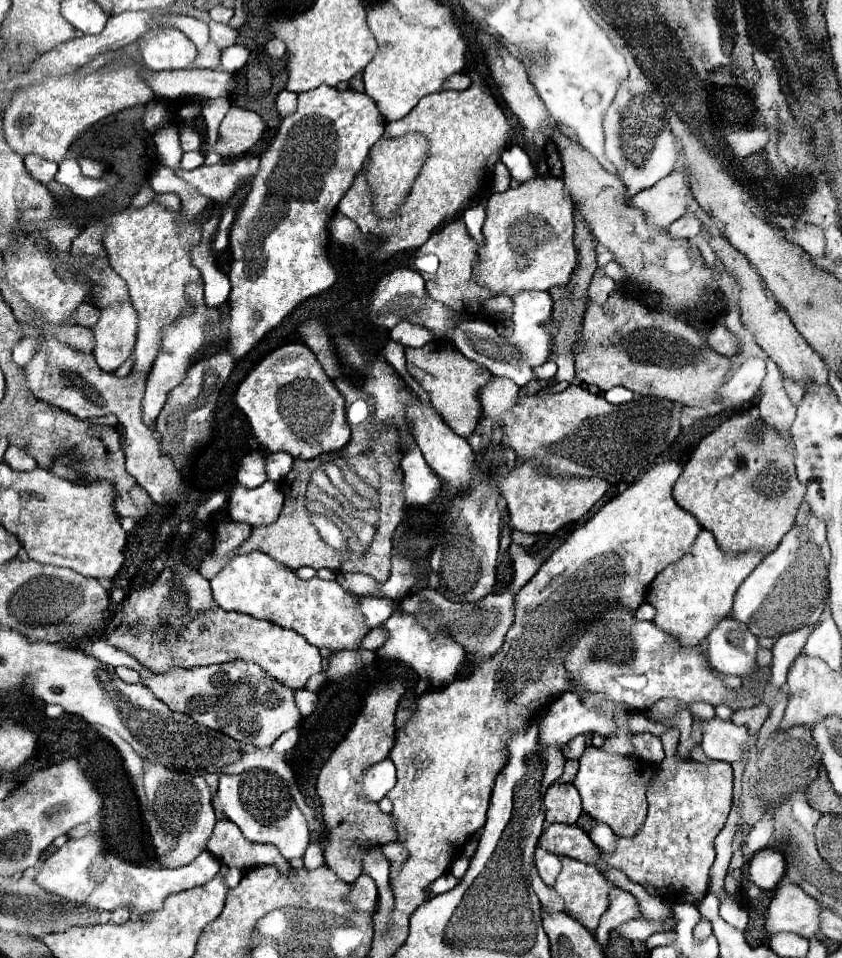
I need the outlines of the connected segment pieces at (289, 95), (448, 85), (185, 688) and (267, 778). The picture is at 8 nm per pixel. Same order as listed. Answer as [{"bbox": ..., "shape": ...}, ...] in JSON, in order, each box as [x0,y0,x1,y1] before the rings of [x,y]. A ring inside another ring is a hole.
[{"bbox":[278,91,296,115],"shape":[[[282,91],[280,95],[278,95],[278,107],[282,109],[280,113],[282,115],[288,115],[288,113],[294,113],[294,107],[296,107],[296,93],[292,93],[292,91]],[[284,107],[286,107],[286,111],[284,111]]]},{"bbox":[444,73,470,91],"shape":[[[454,73],[450,79],[446,79],[444,89],[456,89],[456,91],[464,91],[470,87],[470,77],[464,73]]]},{"bbox":[144,661,302,747],"shape":[[[228,661],[192,669],[172,667],[166,673],[152,673],[144,685],[172,711],[186,713],[200,725],[256,747],[270,747],[282,733],[294,729],[302,719],[294,705],[296,691],[274,681],[252,661]]]},{"bbox":[212,771,310,861],"shape":[[[248,771],[242,775],[220,775],[218,791],[212,799],[212,805],[218,805],[230,821],[234,821],[244,837],[254,843],[270,843],[290,861],[302,857],[308,843],[310,831],[304,815],[296,807],[288,785],[270,771]]]}]

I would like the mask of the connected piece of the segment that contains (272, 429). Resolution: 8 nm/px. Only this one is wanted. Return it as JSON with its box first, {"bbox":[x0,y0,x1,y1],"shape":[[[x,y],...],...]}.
{"bbox":[236,343,350,459],"shape":[[[302,343],[282,345],[268,353],[242,381],[236,391],[236,403],[248,417],[256,441],[268,453],[286,451],[294,459],[314,459],[322,453],[334,453],[348,445],[350,441],[350,427],[346,421],[346,407],[344,397],[334,387],[332,379],[324,373],[316,355]]]}

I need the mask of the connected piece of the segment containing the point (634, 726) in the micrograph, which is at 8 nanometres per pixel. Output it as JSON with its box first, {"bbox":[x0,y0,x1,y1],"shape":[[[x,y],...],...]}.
{"bbox":[628,713,668,735],"shape":[[[630,713],[630,717],[628,717],[628,729],[630,729],[632,733],[650,731],[650,733],[654,733],[654,735],[662,735],[668,727],[658,725],[658,723],[652,723],[644,713]]]}

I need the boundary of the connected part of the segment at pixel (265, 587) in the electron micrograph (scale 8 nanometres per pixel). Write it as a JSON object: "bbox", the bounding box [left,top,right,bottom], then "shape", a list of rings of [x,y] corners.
{"bbox":[210,551,368,651],"shape":[[[262,551],[250,555],[234,555],[226,567],[210,581],[214,601],[224,611],[238,611],[256,619],[270,619],[272,623],[292,629],[310,645],[328,647],[330,651],[354,649],[368,633],[362,627],[362,613],[356,607],[356,595],[342,589],[338,581],[322,581],[318,577],[302,581],[296,573]]]}

